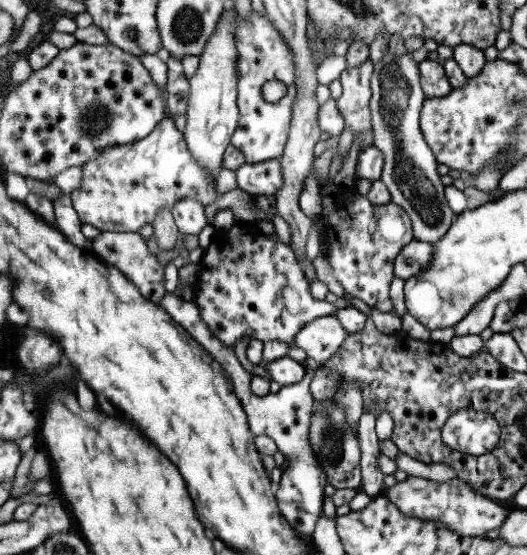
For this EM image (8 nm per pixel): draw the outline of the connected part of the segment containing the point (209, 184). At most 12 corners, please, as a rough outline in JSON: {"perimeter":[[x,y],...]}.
{"perimeter":[[165,115],[103,147],[68,196],[81,224],[135,232],[215,177]]}

